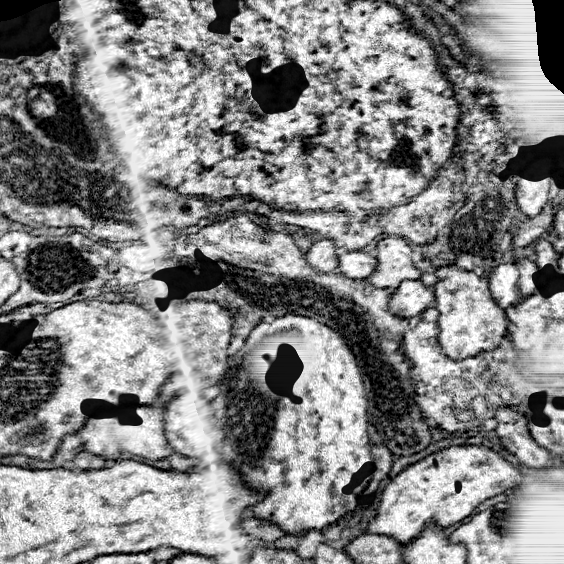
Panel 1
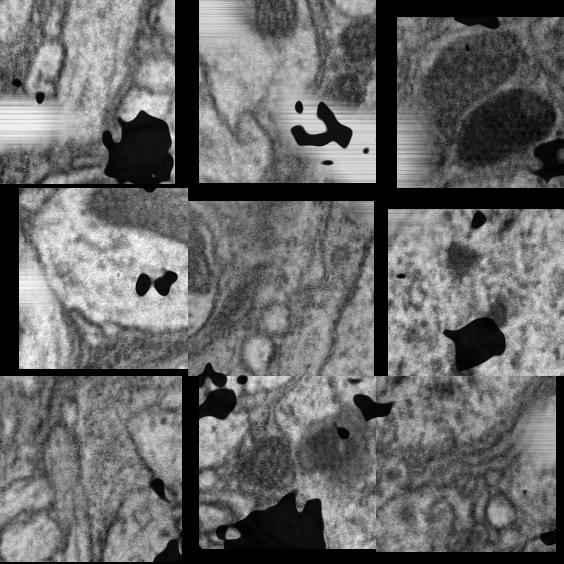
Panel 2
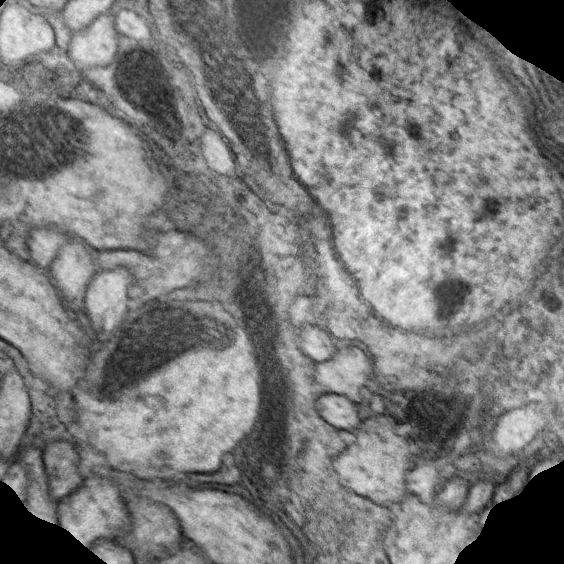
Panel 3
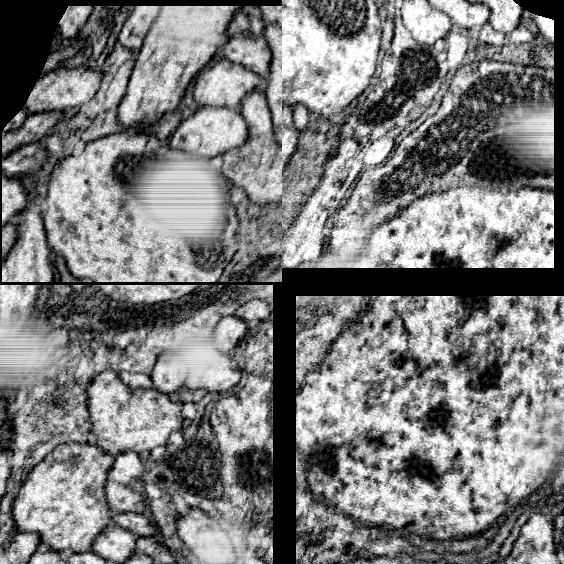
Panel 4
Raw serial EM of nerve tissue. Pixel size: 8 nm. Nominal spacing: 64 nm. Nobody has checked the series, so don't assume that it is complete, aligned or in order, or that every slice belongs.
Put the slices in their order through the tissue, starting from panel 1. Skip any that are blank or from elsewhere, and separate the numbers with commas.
1, 3, 4, 2

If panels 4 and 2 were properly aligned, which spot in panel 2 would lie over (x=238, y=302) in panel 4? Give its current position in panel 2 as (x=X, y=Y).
(x=257, y=321)

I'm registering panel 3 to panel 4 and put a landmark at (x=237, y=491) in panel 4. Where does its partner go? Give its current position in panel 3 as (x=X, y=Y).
(x=464, y=385)

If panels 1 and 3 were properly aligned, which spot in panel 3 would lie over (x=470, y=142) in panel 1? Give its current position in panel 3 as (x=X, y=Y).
(x=509, y=335)

